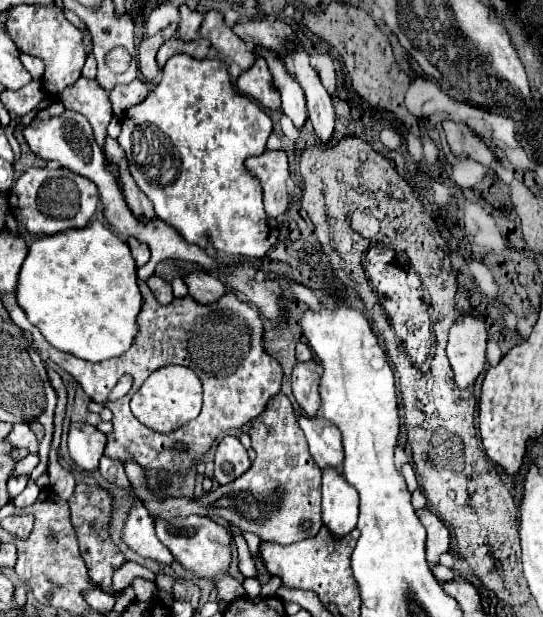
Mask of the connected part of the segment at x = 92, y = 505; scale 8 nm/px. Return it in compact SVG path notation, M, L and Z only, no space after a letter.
M76 484L74 494L68 500L70 512L72 512L72 526L78 536L80 544L80 554L88 566L88 574L102 590L110 588L112 582L112 570L118 568L120 564L126 562L126 556L114 546L114 542L108 536L108 522L110 522L110 506L112 500L108 492L100 490L98 486L88 486L88 484Z

